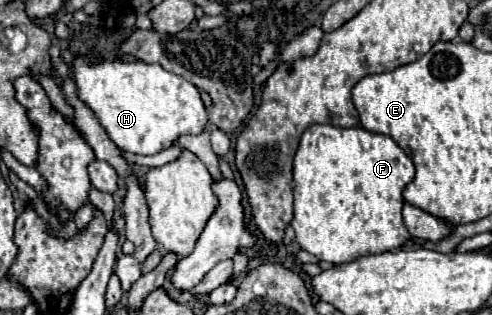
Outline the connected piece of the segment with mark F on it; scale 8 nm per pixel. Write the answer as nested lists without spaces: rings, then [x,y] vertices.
[[[310,125],[294,157],[294,219],[296,241],[320,261],[346,263],[360,255],[392,251],[410,239],[402,221],[402,191],[414,179],[412,159],[388,135],[370,133],[362,127],[342,129],[334,125]]]

